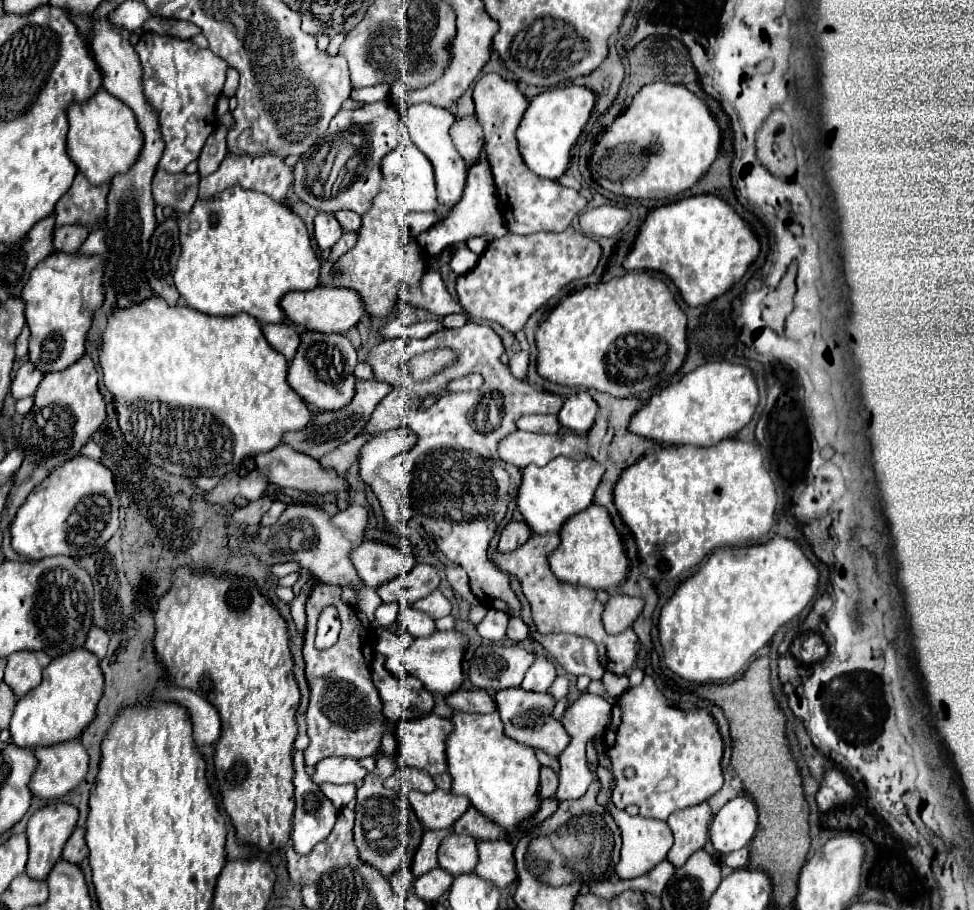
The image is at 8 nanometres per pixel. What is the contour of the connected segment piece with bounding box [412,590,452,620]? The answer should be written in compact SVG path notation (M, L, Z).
M436 590L430 596L414 602L412 608L418 608L420 612L426 612L428 616L432 616L436 620L436 618L442 618L442 616L448 616L450 610L452 610L452 604L448 602L448 598L440 590Z

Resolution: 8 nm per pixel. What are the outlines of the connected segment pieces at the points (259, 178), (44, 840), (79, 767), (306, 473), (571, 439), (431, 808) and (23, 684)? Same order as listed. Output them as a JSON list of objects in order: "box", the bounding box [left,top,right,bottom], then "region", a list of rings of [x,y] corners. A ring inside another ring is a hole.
[{"box":[200,154,292,204],"region":[[[228,154],[214,174],[202,178],[202,182],[200,182],[200,196],[208,198],[208,196],[214,196],[216,192],[222,192],[226,188],[242,186],[242,188],[248,188],[248,190],[264,192],[264,194],[268,194],[274,200],[284,204],[290,184],[292,184],[292,168],[286,166],[284,160],[278,158],[278,156],[252,158],[252,156],[232,156],[232,154]]]},{"box":[26,802,78,880],"region":[[[64,802],[48,804],[48,806],[44,806],[32,814],[32,818],[28,820],[28,830],[26,830],[28,844],[30,844],[26,874],[30,878],[34,878],[34,880],[46,880],[48,878],[48,872],[60,860],[62,848],[64,848],[66,840],[70,838],[76,822],[78,822],[78,810],[72,804],[64,804]]]},{"box":[30,740,88,798],"region":[[[70,740],[64,744],[54,744],[52,748],[36,748],[34,756],[38,758],[38,766],[30,778],[30,792],[36,798],[58,798],[74,790],[88,772],[88,754],[80,740]]]},{"box":[254,444,350,494],"region":[[[278,444],[270,452],[266,452],[264,456],[256,456],[254,460],[256,460],[258,472],[264,472],[268,476],[270,484],[276,484],[276,486],[282,486],[282,488],[316,490],[318,494],[324,494],[324,492],[330,492],[330,490],[340,490],[340,492],[350,490],[350,486],[340,476],[336,476],[336,472],[324,470],[318,460],[314,460],[314,458],[302,454],[302,452],[296,452],[294,448],[290,448],[286,444]]]},{"box":[498,430,588,468],"region":[[[516,430],[508,438],[500,440],[498,456],[500,460],[524,468],[528,464],[544,466],[556,456],[568,456],[582,460],[588,456],[586,438],[566,432],[566,434],[532,434]]]},{"box":[408,788,470,830],"region":[[[436,788],[430,794],[410,790],[408,800],[426,830],[452,828],[452,824],[470,806],[470,800],[466,796],[456,796],[456,794],[444,792],[440,788]]]},{"box":[4,650,50,698],"region":[[[20,650],[8,658],[4,670],[4,682],[12,688],[16,698],[22,698],[26,692],[34,690],[42,680],[42,670],[50,662],[50,656],[44,652]]]}]

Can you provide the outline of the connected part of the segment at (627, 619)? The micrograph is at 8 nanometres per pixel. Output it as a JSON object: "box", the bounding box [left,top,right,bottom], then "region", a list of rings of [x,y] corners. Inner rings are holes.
{"box":[602,594,644,634],"region":[[[610,594],[610,600],[606,602],[606,608],[602,612],[602,622],[606,632],[618,634],[634,624],[638,614],[644,608],[644,600],[636,596],[626,594]]]}

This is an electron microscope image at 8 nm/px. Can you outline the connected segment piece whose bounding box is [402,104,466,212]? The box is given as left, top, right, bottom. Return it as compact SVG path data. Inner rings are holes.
M416 104L416 106L408 106L406 112L402 114L402 124L410 136L410 140L428 156L428 160L434 166L434 174L436 174L436 188L438 188L438 202L442 204L440 208L444 212L450 212L456 202L460 202L464 184L466 184L466 164L462 160L462 156L456 152L456 146L450 138L450 128L454 124L454 114L444 110L444 108L436 108L432 104Z

